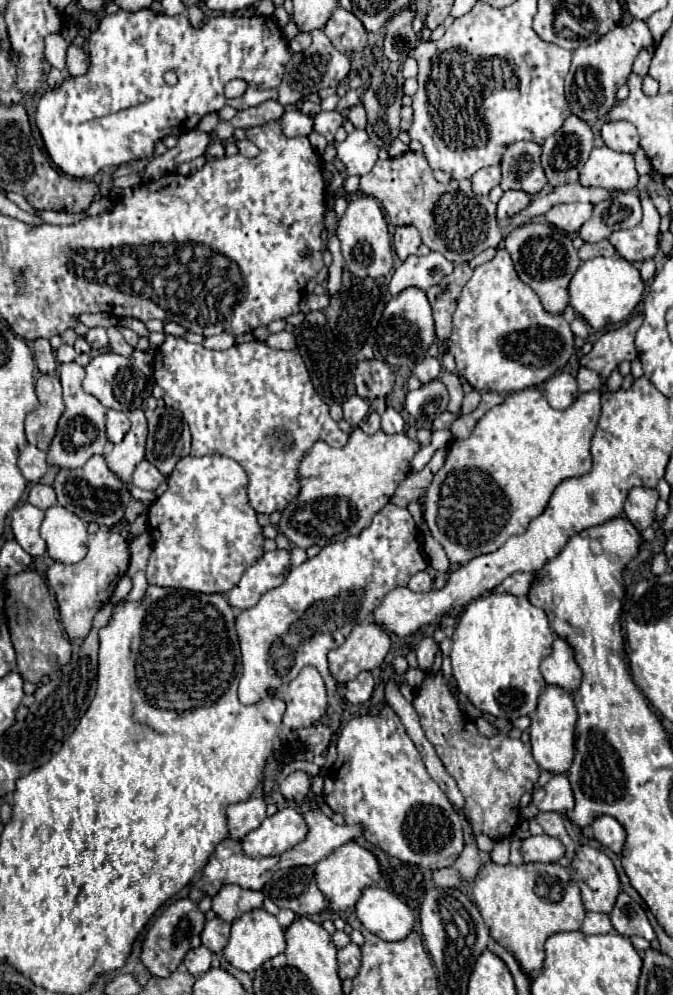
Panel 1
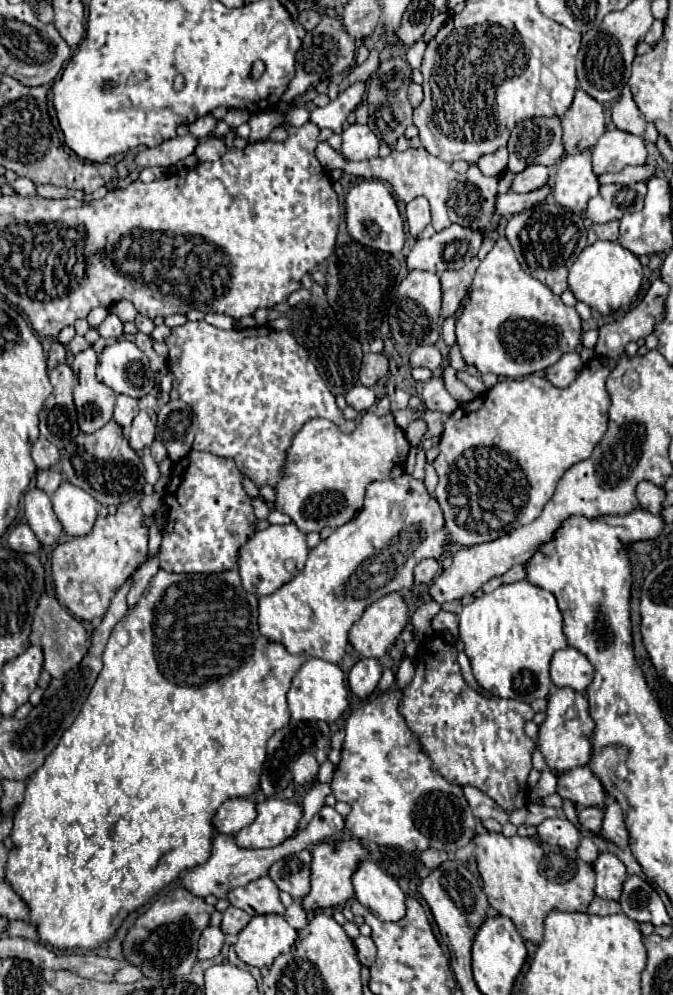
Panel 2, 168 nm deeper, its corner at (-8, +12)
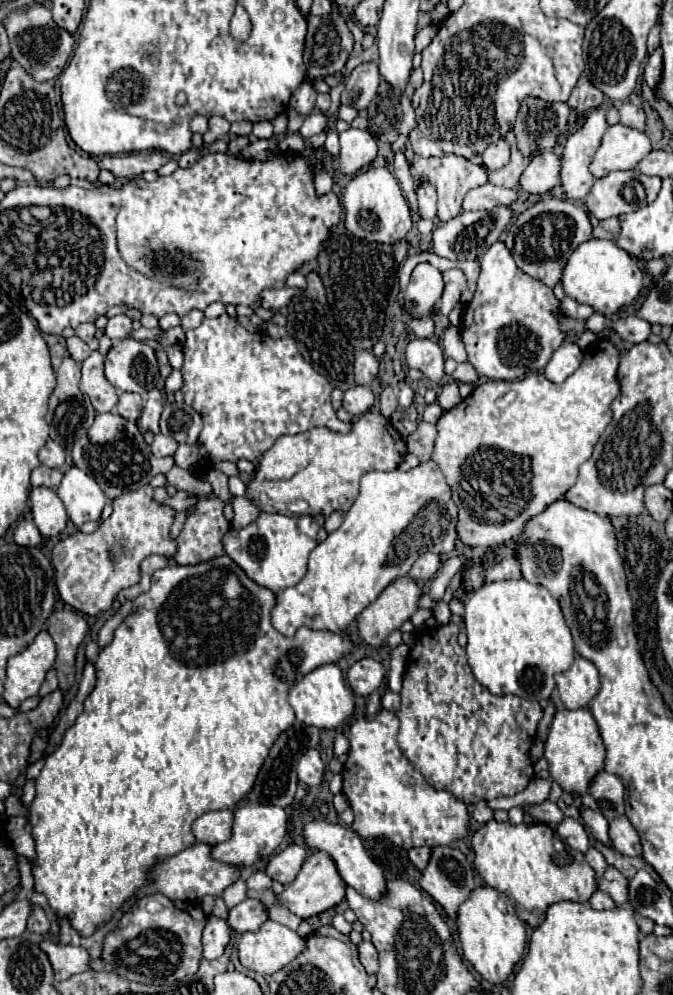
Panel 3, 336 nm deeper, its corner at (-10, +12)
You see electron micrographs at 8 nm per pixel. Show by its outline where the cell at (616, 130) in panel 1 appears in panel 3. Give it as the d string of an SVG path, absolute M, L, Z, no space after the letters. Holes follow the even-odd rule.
M624 102L624 104L620 104L618 112L620 112L620 124L644 132L646 116L644 116L644 110L640 106L636 106L632 102Z

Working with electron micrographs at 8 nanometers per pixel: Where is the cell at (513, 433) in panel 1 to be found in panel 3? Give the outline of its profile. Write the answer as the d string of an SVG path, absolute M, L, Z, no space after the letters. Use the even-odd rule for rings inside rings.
M600 340L600 342L596 342L596 344L586 348L584 360L582 360L580 368L562 384L554 384L544 374L536 374L536 372L528 374L522 380L512 380L512 382L486 380L486 382L482 382L482 384L478 384L474 388L474 392L468 396L468 400L462 400L458 406L454 406L452 410L442 414L442 418L436 424L438 426L438 438L436 438L436 444L434 444L432 460L440 466L442 474L446 476L446 482L448 482L448 486L452 490L454 504L458 506L456 530L458 530L458 538L462 540L462 544L472 546L472 548L490 548L490 546L504 544L504 542L508 542L512 538L518 538L518 534L522 534L522 526L526 526L526 522L530 518L538 516L542 510L546 510L546 506L550 506L552 502L560 500L574 486L576 476L578 476L578 466L592 456L592 450L594 450L598 438L602 436L602 432L606 430L606 426L612 420L610 404L618 396L618 392L620 392L618 382L616 382L616 368L618 368L618 350L616 350L616 346L612 342L608 342L608 340Z

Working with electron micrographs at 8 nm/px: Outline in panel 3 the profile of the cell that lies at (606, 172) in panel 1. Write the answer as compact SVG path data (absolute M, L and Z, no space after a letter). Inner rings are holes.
M614 124L608 126L602 144L590 164L590 172L596 178L606 176L606 172L614 170L632 170L646 154L650 154L652 146L644 132Z

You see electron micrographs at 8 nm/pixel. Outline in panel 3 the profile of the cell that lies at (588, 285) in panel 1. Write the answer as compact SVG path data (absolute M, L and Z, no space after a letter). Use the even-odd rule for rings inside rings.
M590 238L584 244L580 244L568 258L568 264L562 274L562 286L566 296L592 306L596 312L604 316L612 316L640 294L642 270L626 250L616 246L614 240Z

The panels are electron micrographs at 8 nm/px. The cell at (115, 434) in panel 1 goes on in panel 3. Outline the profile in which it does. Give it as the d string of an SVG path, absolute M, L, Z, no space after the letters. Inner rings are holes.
M126 392L126 394L120 394L120 400L118 400L118 406L116 406L116 412L130 420L130 422L136 422L142 414L142 396L140 394L132 394L132 392Z

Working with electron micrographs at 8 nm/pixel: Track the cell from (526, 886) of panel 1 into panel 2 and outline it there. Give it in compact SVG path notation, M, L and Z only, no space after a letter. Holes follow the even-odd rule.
M484 832L474 838L478 872L484 876L484 894L490 906L518 926L524 940L540 942L546 914L556 908L564 912L586 912L594 898L596 874L576 852L548 846L536 836L504 836L502 832Z

